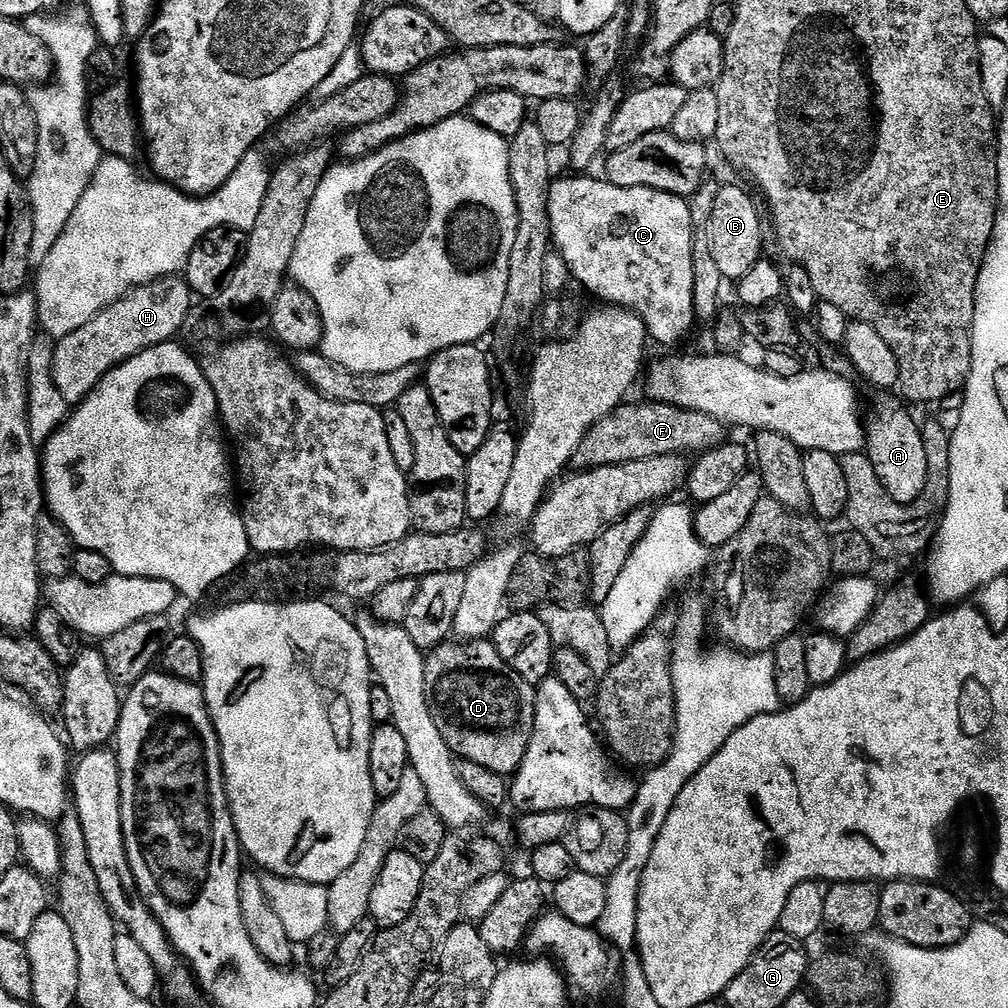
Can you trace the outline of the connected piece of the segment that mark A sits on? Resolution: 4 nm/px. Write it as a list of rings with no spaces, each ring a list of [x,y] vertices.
[[[884,394],[876,404],[876,417],[866,424],[866,455],[878,474],[880,488],[899,504],[913,504],[926,490],[928,467],[921,425],[907,412],[905,401]]]

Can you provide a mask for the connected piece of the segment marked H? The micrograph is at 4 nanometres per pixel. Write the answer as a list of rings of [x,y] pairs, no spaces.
[[[179,275],[164,276],[127,292],[122,299],[102,310],[86,326],[55,341],[53,382],[70,406],[81,404],[110,370],[134,358],[142,350],[169,343],[179,332],[194,307],[194,293]]]

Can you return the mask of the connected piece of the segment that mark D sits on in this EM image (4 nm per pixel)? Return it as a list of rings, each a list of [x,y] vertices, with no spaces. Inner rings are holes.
[[[491,639],[473,640],[463,646],[452,643],[445,642],[431,649],[424,662],[430,714],[434,714],[434,723],[441,731],[442,738],[446,738],[446,746],[450,746],[453,756],[478,762],[478,766],[486,766],[486,770],[494,770],[494,774],[511,778],[523,762],[534,734],[535,687],[504,661]]]

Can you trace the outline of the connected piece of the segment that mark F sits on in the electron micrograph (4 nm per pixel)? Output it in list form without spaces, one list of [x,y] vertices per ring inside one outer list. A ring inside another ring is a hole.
[[[625,402],[598,421],[582,438],[582,446],[574,454],[571,467],[576,470],[609,468],[615,464],[638,462],[642,458],[655,456],[678,456],[709,452],[725,443],[726,425],[723,420],[710,418],[698,410],[679,408],[676,404]]]

